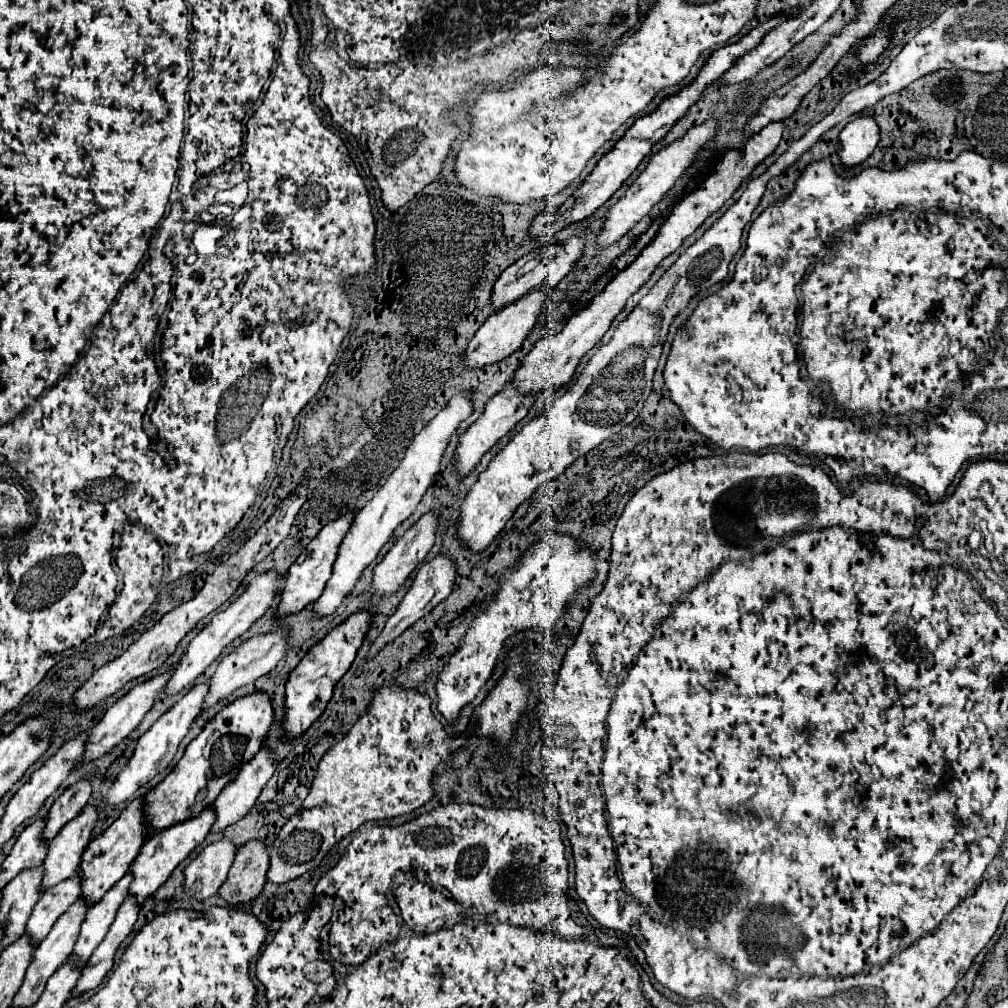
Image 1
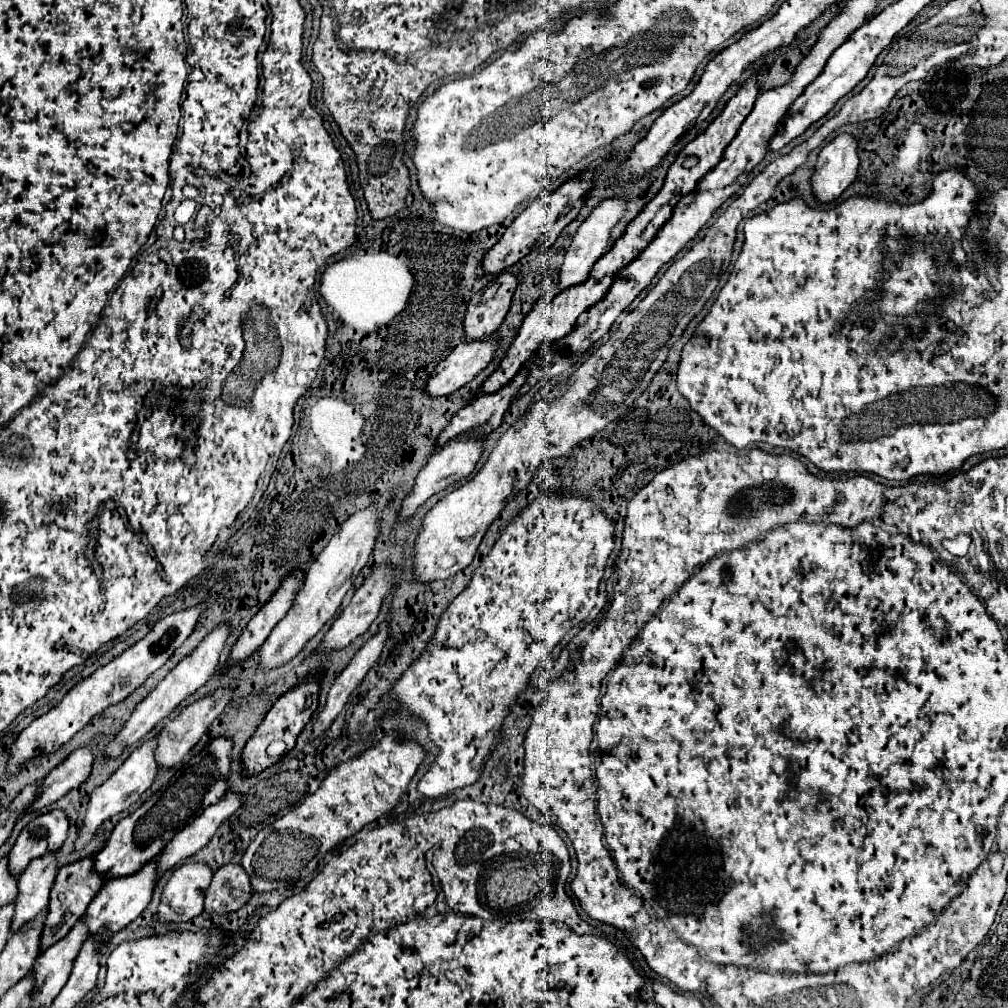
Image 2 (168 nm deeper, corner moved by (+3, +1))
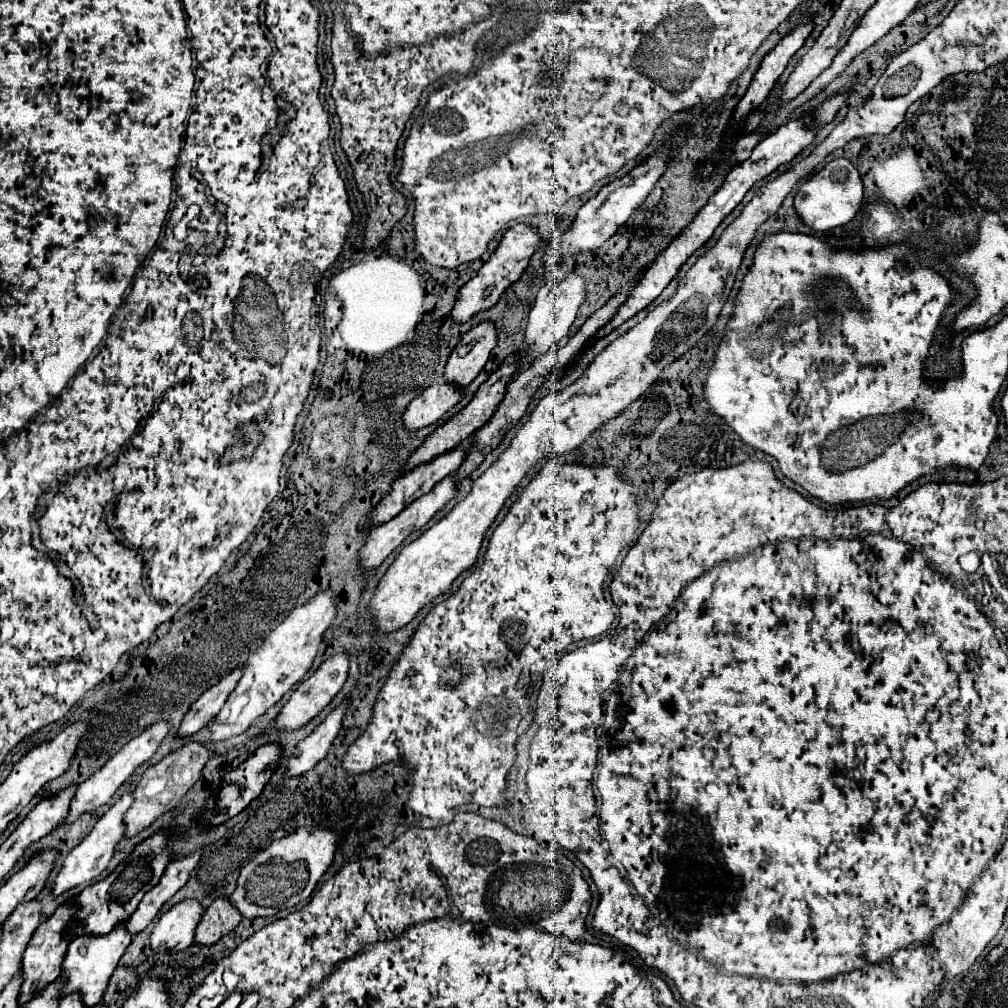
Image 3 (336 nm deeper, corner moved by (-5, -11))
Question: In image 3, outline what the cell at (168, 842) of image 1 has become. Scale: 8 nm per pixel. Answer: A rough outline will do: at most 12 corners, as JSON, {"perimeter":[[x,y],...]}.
{"perimeter":[[128,921],[106,935],[74,937],[62,963],[62,995],[100,1001],[132,941]]}

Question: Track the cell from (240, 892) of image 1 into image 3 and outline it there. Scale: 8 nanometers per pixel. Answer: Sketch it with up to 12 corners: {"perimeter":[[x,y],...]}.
{"perimeter":[[228,897],[210,903],[196,929],[196,943],[228,935],[242,913]]}

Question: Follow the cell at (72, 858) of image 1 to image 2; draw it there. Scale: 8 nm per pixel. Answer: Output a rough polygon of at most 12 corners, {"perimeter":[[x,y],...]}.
{"perimeter":[[56,857],[32,861],[18,877],[10,933],[48,907]]}

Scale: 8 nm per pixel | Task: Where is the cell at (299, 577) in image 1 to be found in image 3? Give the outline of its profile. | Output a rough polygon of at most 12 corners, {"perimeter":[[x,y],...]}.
{"perimeter":[[238,665],[200,695],[178,735],[206,727],[236,689],[246,665]]}

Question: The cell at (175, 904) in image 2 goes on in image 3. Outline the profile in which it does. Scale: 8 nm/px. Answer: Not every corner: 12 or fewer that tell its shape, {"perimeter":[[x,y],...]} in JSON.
{"perimeter":[[198,899],[172,905],[150,945],[182,951],[194,943],[204,907]]}

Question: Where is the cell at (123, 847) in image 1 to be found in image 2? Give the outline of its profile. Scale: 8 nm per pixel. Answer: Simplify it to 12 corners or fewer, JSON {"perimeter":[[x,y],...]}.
{"perimeter":[[94,859],[58,871],[40,951],[74,927],[102,887]]}

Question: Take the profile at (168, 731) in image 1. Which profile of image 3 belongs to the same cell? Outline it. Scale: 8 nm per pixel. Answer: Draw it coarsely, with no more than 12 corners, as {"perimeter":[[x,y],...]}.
{"perimeter":[[128,791],[70,851],[54,893],[96,879],[108,867],[134,805]]}

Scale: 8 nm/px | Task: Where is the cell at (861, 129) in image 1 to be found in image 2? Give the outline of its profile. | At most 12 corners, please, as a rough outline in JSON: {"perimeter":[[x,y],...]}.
{"perimeter":[[842,133],[820,149],[812,197],[832,203],[856,179],[856,139]]}

